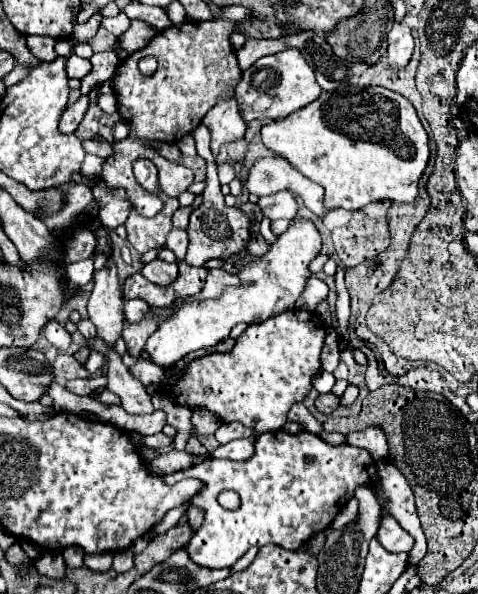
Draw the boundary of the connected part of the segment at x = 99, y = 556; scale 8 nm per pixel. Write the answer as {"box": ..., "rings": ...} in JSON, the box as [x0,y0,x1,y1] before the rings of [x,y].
{"box":[84,551,112,571],"rings":[[[104,551],[104,553],[96,553],[96,555],[86,555],[84,565],[94,571],[108,571],[112,567],[112,553]]]}

